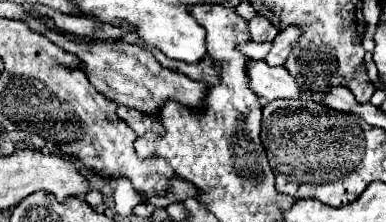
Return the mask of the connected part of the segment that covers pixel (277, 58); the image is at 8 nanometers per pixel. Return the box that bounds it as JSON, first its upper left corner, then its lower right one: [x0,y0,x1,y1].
[264,25,304,65]

